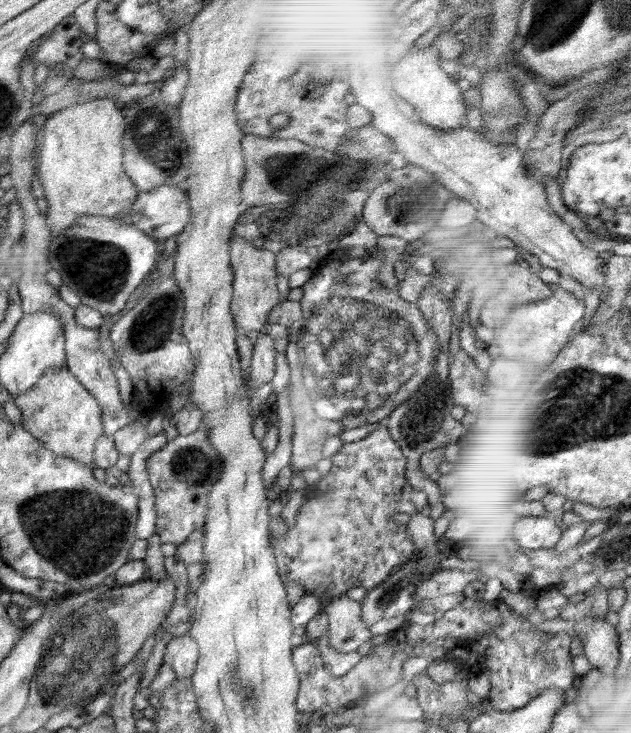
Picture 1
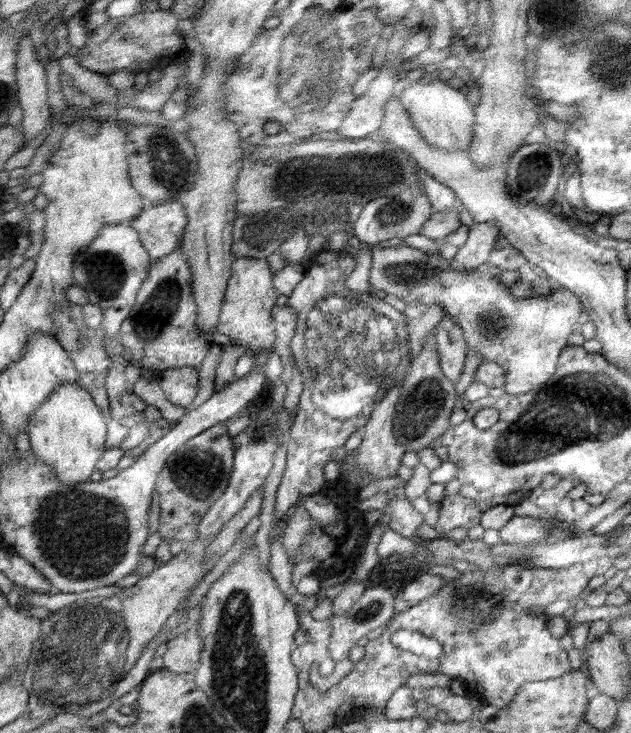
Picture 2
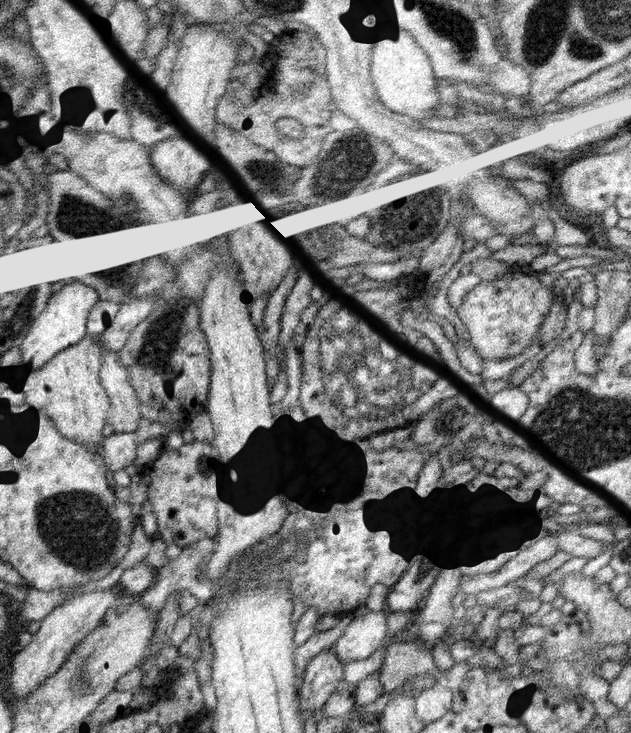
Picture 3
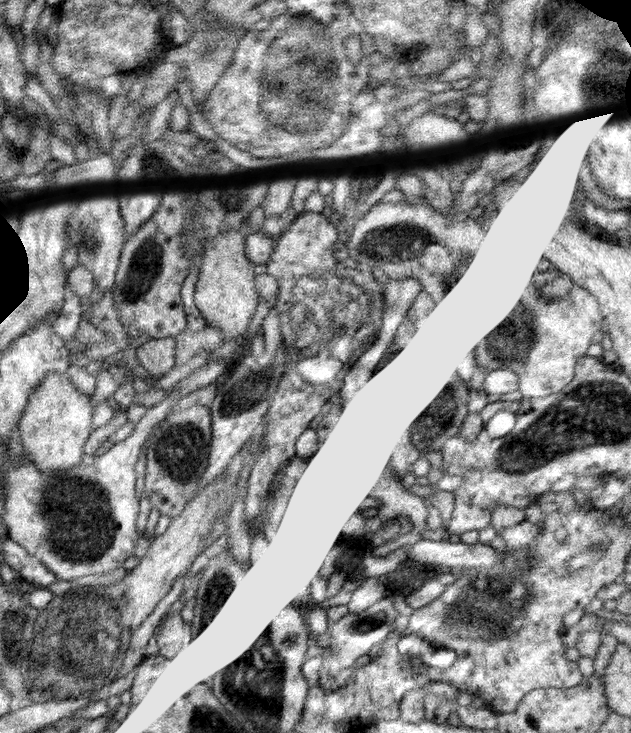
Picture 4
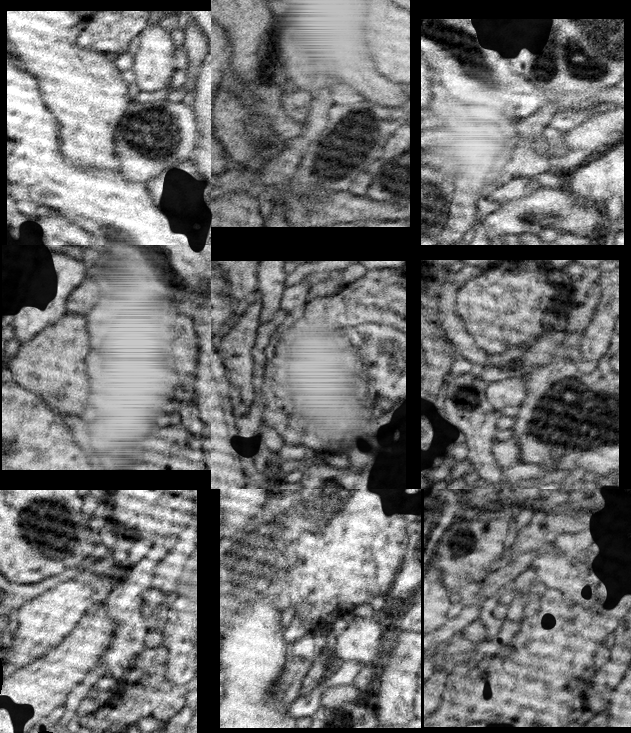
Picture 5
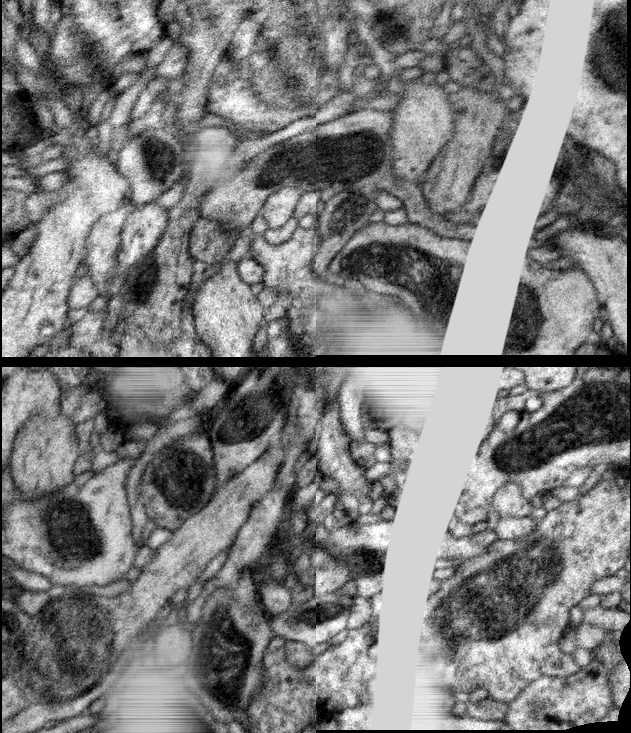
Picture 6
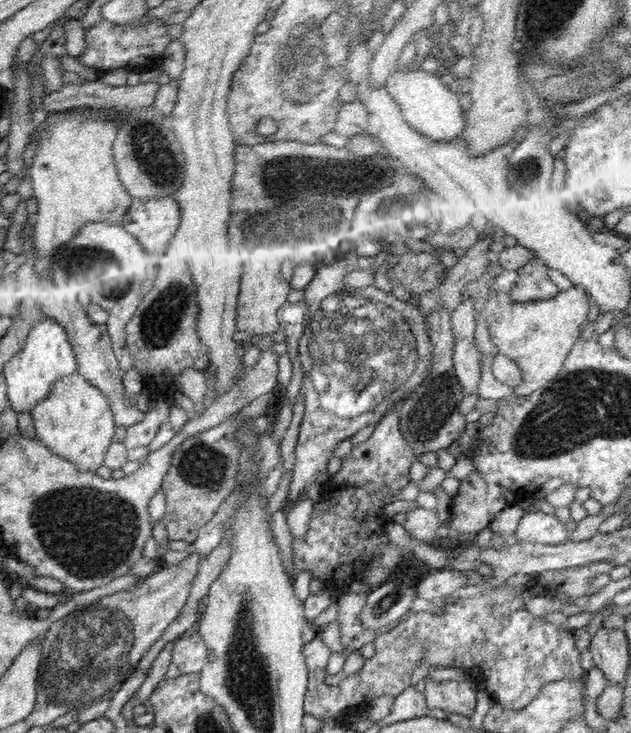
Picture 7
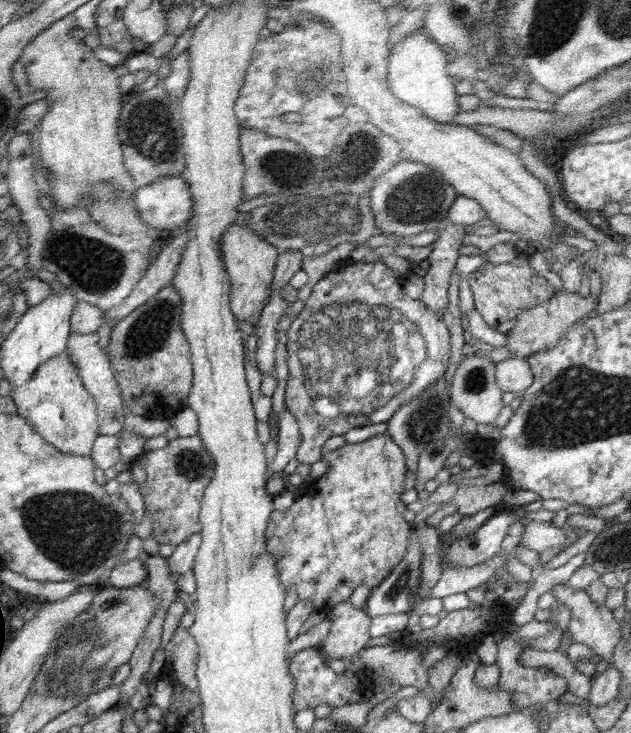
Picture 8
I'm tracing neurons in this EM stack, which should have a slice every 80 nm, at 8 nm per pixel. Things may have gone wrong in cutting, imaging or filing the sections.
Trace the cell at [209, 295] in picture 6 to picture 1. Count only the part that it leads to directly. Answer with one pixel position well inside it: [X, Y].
[255, 293]

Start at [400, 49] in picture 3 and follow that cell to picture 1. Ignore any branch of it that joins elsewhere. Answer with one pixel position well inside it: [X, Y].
[418, 79]

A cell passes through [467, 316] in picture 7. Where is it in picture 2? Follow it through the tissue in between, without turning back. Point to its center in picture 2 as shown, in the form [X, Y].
[452, 349]

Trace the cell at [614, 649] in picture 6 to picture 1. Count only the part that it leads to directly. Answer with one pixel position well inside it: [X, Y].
[523, 729]

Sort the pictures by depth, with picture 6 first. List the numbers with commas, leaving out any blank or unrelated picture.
6, 4, 2, 7, 1, 8, 3, 5

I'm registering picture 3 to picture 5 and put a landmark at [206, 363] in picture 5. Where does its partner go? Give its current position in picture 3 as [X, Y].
[222, 383]

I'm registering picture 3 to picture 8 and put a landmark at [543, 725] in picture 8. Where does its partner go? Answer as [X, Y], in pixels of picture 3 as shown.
[557, 730]

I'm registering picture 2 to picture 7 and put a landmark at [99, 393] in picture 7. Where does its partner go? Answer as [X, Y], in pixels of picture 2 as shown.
[91, 395]

